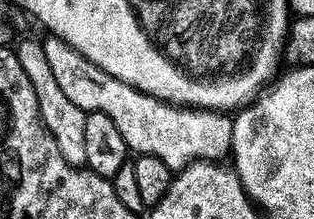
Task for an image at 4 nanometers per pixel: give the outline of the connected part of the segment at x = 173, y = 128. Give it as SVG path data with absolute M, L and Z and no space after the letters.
M53 35L45 38L44 55L48 55L48 63L64 95L68 95L68 99L72 99L72 103L76 103L76 107L83 109L86 114L108 115L108 119L116 123L120 135L124 135L124 143L128 143L131 154L162 159L175 171L187 169L200 161L222 163L231 156L234 148L233 116L157 101L155 97L149 97L128 83L108 75L108 71L96 67L96 63L84 59L84 55Z

